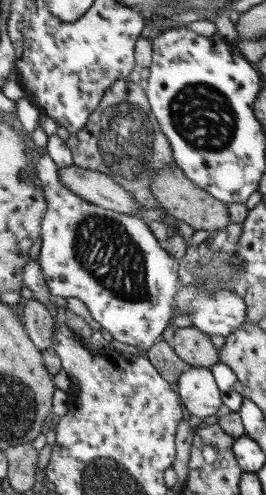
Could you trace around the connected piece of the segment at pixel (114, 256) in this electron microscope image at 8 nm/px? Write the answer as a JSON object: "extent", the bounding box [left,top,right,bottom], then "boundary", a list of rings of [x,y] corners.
{"extent":[37,155,248,351],"boundary":[[[50,155],[42,156],[37,166],[39,179],[49,204],[42,224],[39,262],[47,285],[54,296],[80,299],[87,306],[92,318],[101,326],[102,331],[107,331],[120,343],[137,346],[145,351],[162,339],[170,319],[174,320],[180,314],[186,314],[192,320],[192,326],[198,327],[207,336],[220,335],[227,338],[246,323],[248,305],[241,294],[228,289],[210,294],[204,288],[197,288],[195,285],[186,286],[180,282],[179,260],[170,255],[166,249],[162,249],[158,238],[154,236],[154,232],[144,220],[101,208],[100,205],[91,204],[90,201],[77,196],[76,192],[68,188],[66,184],[62,184],[60,166],[52,160]]]}

